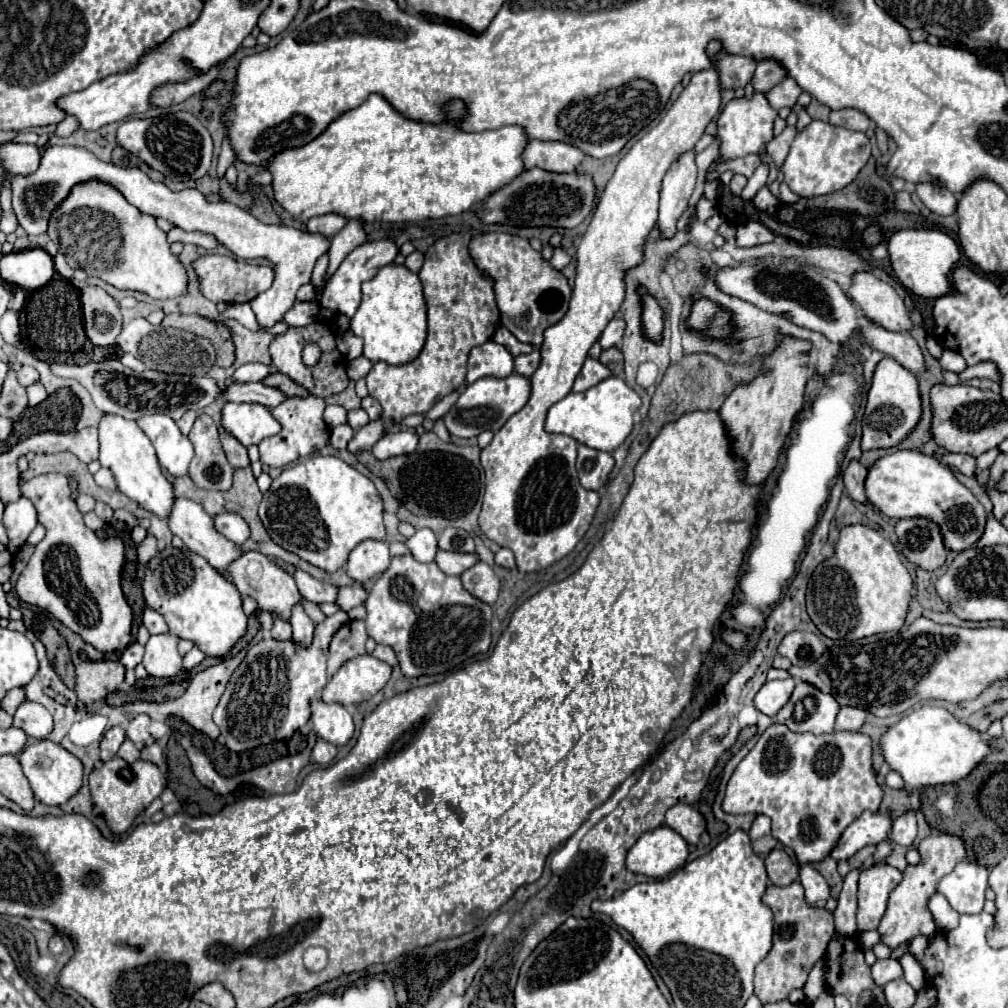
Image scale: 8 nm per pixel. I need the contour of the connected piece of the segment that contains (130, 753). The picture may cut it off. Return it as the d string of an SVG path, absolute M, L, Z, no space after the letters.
M126 739L126 741L120 745L120 749L118 749L118 757L122 757L122 759L128 761L128 763L134 763L134 761L140 757L140 751L134 747L134 743L132 743L130 739Z

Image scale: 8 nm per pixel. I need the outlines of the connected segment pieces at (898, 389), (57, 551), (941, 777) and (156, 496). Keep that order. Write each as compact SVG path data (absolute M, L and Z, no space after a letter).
M892 357L878 363L874 371L872 389L868 393L868 405L862 421L862 451L870 449L890 449L900 445L922 419L922 399L918 389L918 379L912 371L904 369Z
M52 473L34 477L20 483L20 493L34 503L38 523L44 525L46 537L36 545L26 569L14 585L18 597L52 613L94 649L102 653L124 651L132 639L132 609L120 585L124 545L118 537L102 541L84 525L82 513L70 497L72 489L66 475Z
M922 705L902 717L896 725L890 725L880 737L878 747L890 769L902 775L906 789L956 783L966 777L982 757L990 753L982 733L956 721L954 715L950 715L946 709L934 705Z
M104 415L98 429L100 429L100 463L102 467L112 471L118 491L124 493L128 499L136 501L146 511L154 513L158 519L168 519L176 501L174 489L156 459L156 451L150 439L144 435L144 431L140 431L138 423L118 415Z

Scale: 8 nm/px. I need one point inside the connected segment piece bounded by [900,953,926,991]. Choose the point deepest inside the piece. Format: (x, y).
(913, 973)

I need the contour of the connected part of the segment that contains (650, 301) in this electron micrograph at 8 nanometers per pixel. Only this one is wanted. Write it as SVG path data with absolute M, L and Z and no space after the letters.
M642 291L642 303L644 303L644 311L642 311L644 335L652 341L658 341L662 335L662 327L664 327L664 313L662 313L658 301L654 297L650 297L646 291Z

